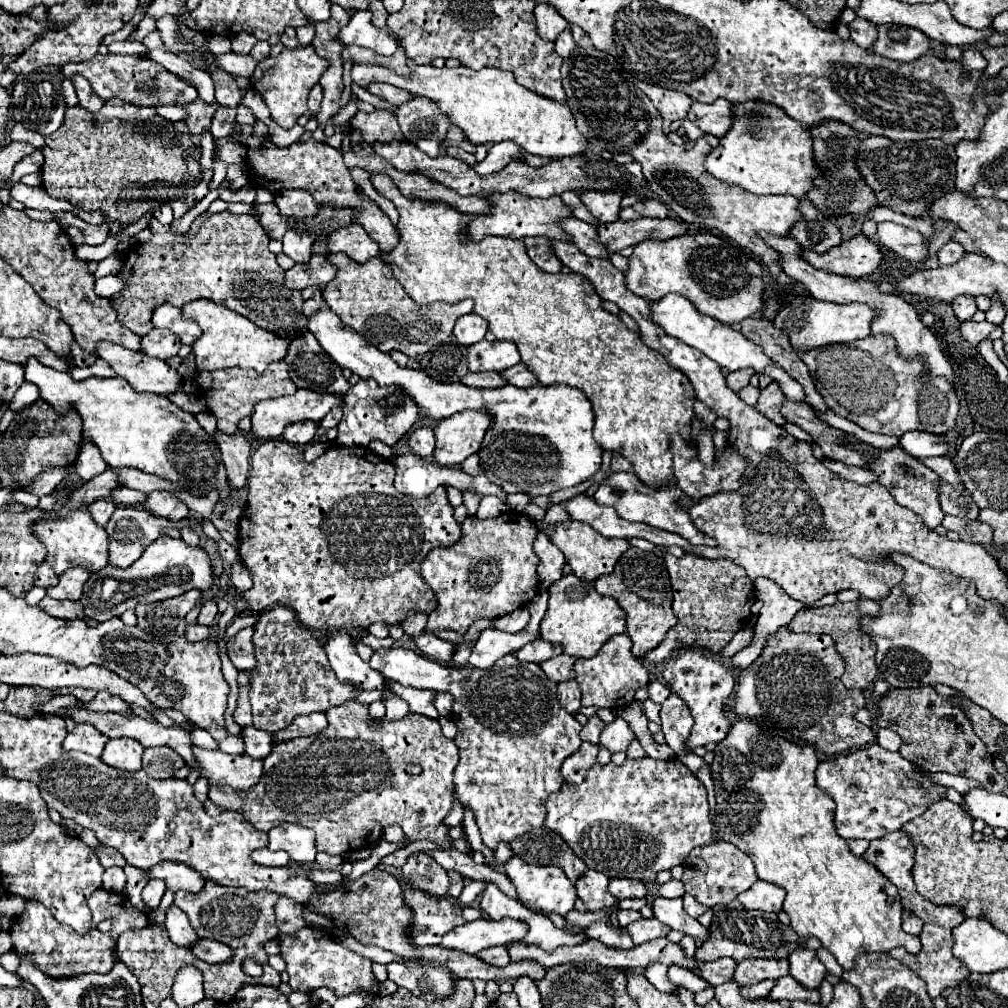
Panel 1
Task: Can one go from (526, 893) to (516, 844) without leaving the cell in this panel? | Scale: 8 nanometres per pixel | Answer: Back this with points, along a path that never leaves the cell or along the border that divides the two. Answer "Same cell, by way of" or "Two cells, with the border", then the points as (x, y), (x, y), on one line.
Two cells, with the border (513, 855), (521, 856), (531, 865), (556, 865), (563, 869), (569, 881), (575, 885)

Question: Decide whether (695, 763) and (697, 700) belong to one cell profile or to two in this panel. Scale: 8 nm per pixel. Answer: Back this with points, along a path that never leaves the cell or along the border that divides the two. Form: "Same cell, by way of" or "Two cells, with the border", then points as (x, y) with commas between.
Two cells, with the border (672, 694), (679, 695), (689, 706), (691, 715), (693, 715), (694, 725), (689, 738), (685, 741), (685, 749), (687, 751), (694, 751)

